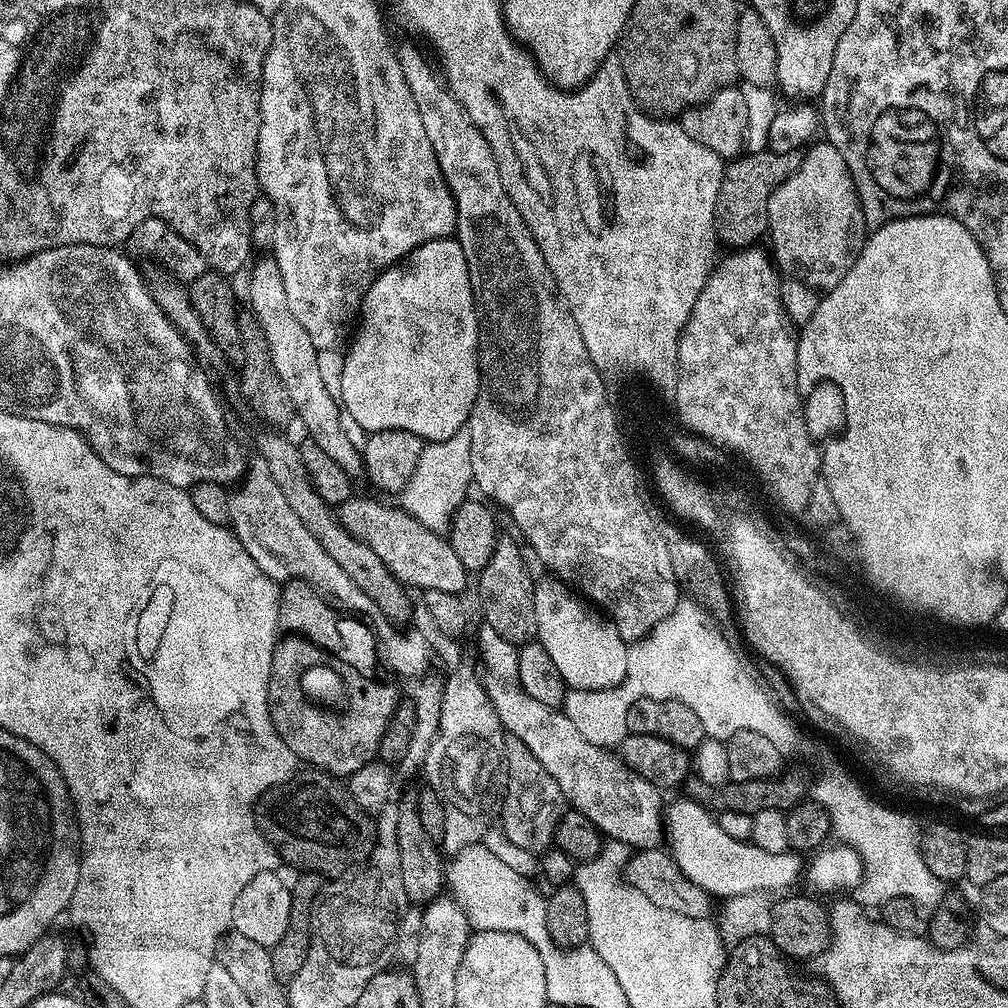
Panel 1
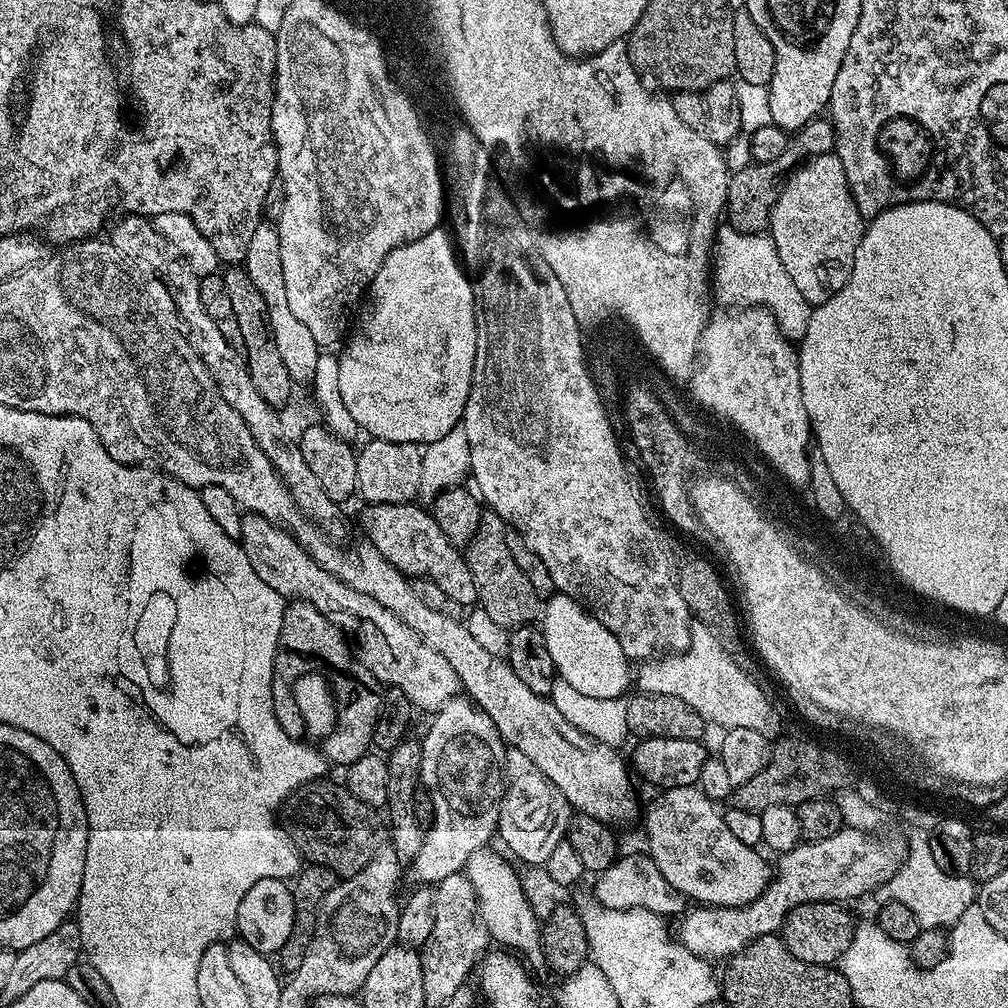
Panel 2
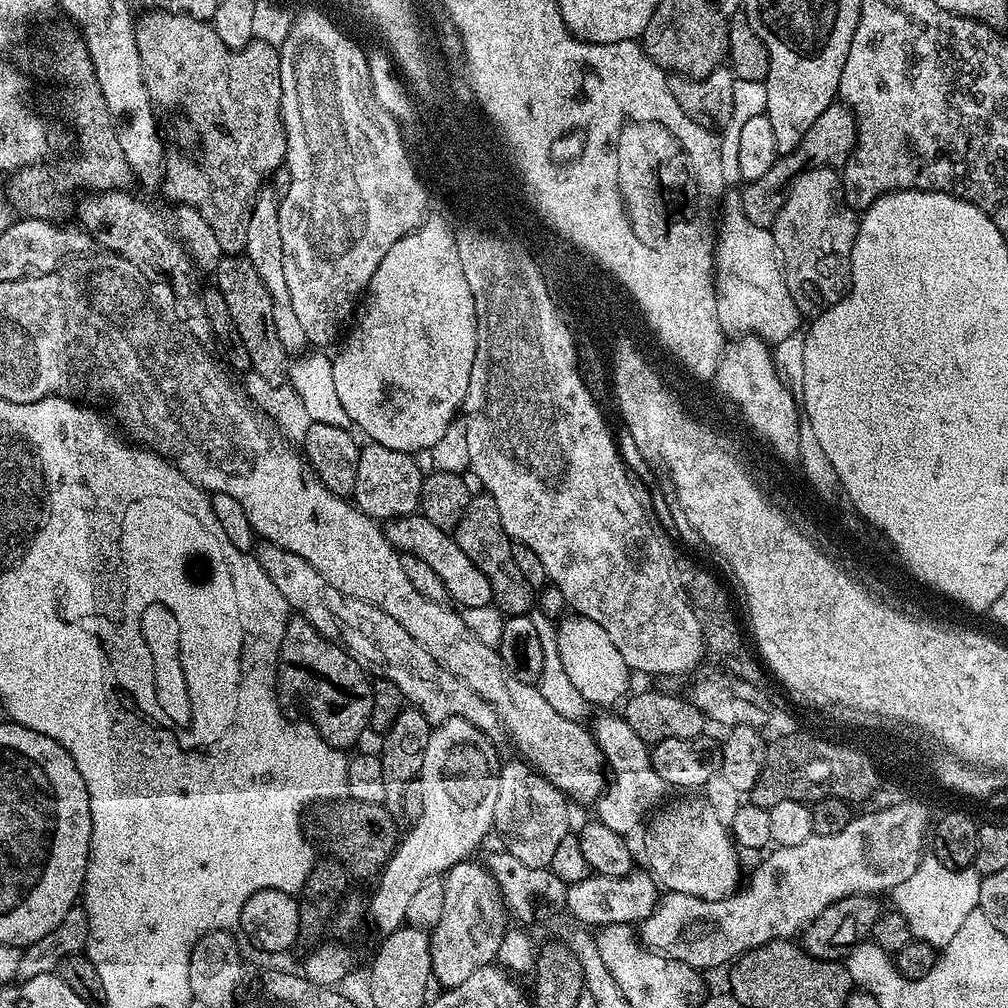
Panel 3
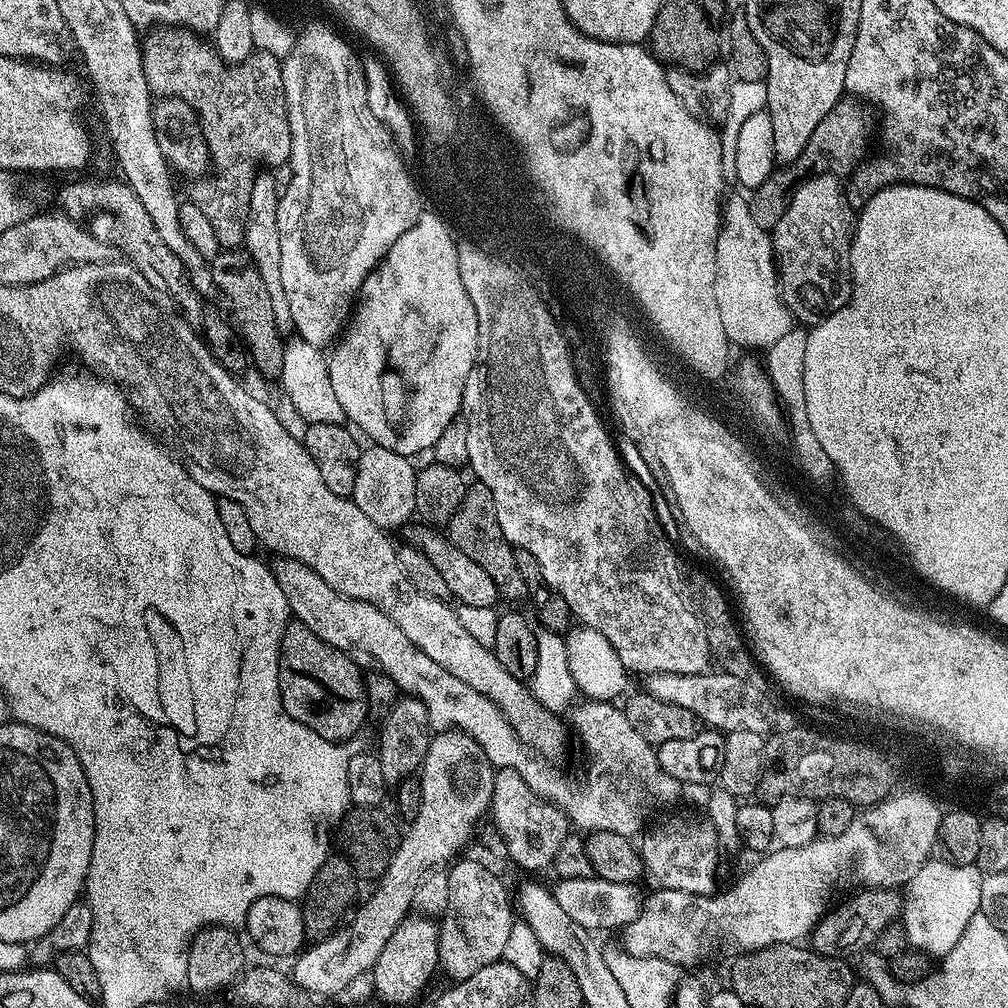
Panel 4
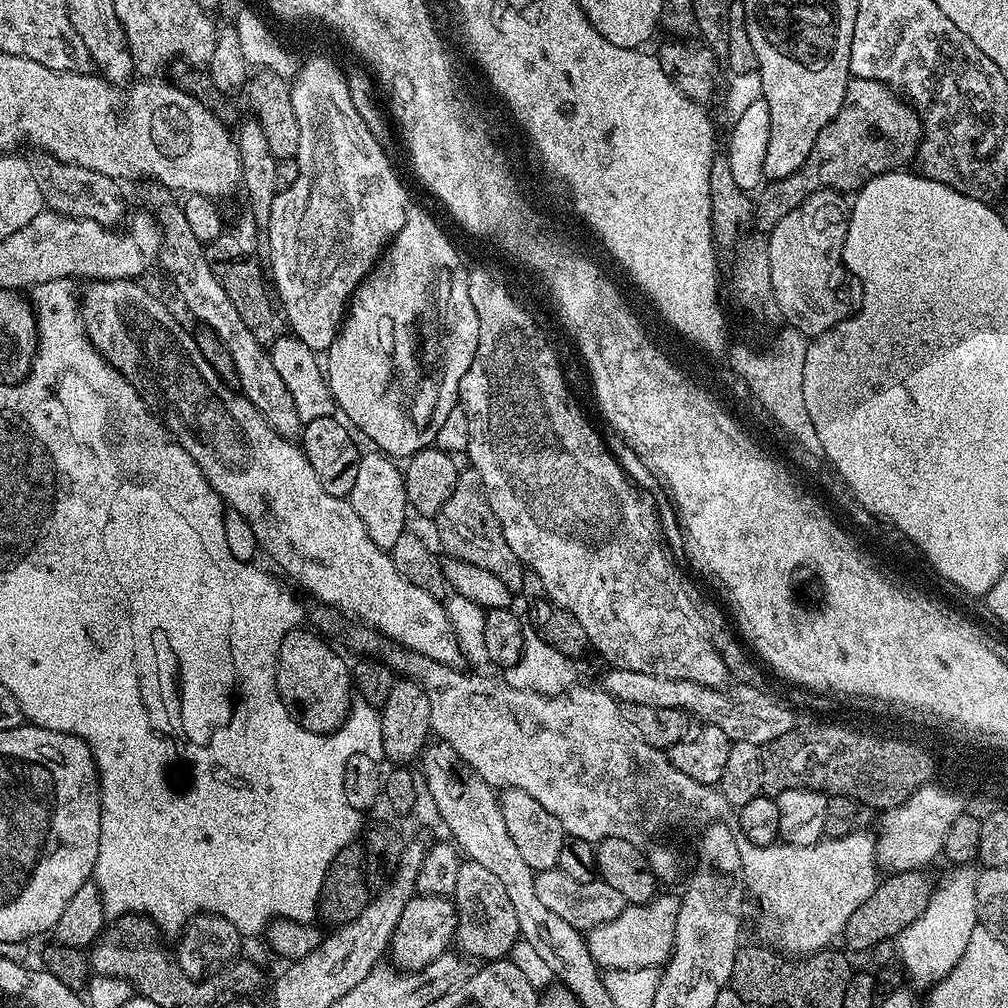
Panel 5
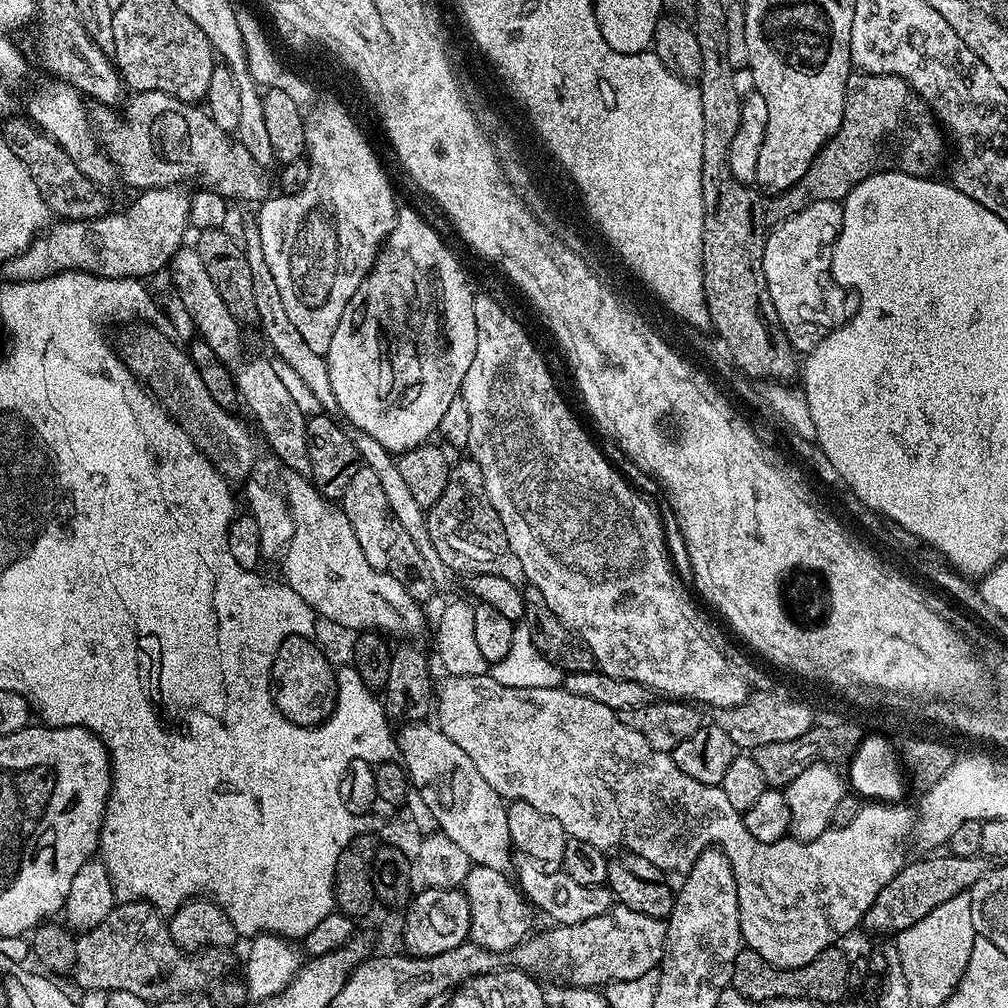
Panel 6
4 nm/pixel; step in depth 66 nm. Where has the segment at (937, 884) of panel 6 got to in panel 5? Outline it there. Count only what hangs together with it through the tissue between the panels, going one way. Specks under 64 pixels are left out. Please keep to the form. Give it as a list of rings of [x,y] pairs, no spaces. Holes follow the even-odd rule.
[[[924,870],[914,872],[893,872],[887,878],[881,879],[877,883],[874,894],[870,894],[870,898],[866,898],[866,902],[862,906],[858,906],[858,910],[854,910],[854,914],[850,914],[850,922],[846,925],[842,933],[842,940],[845,940],[847,947],[853,953],[867,953],[878,942],[883,940],[896,940],[902,930],[906,930],[906,926],[910,926],[910,922],[914,922],[926,910],[926,906],[930,902],[934,891],[934,880],[928,877],[929,873]]]

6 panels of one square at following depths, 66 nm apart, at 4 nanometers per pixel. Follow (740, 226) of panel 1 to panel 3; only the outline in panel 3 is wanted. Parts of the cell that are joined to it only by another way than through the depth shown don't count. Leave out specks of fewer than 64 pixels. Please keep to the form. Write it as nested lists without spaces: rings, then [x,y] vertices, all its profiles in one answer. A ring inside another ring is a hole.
[[[833,102],[826,111],[818,114],[814,126],[806,130],[806,138],[802,138],[800,145],[792,152],[785,152],[762,174],[762,178],[749,180],[743,185],[744,193],[738,200],[739,207],[743,208],[746,218],[761,230],[771,229],[772,223],[784,205],[785,193],[789,184],[811,165],[814,168],[843,169],[844,164],[852,157],[856,149],[856,116],[843,102]]]

